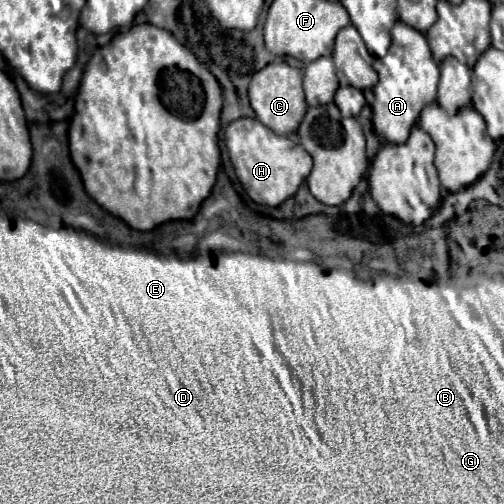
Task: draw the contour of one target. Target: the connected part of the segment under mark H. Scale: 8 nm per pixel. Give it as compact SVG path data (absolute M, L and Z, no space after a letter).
M238 118L230 122L226 128L226 148L238 180L248 196L258 204L280 206L298 192L300 184L312 170L312 158L300 144L294 144L286 136L274 134L256 118Z

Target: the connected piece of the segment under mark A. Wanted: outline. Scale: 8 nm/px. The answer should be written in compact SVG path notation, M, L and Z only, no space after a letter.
M394 26L392 46L384 58L374 60L374 70L380 78L378 84L374 86L376 94L376 100L372 104L374 130L382 140L402 144L408 140L410 128L416 124L420 110L436 100L436 84L440 76L438 64L432 58L424 34L416 32L412 26Z

